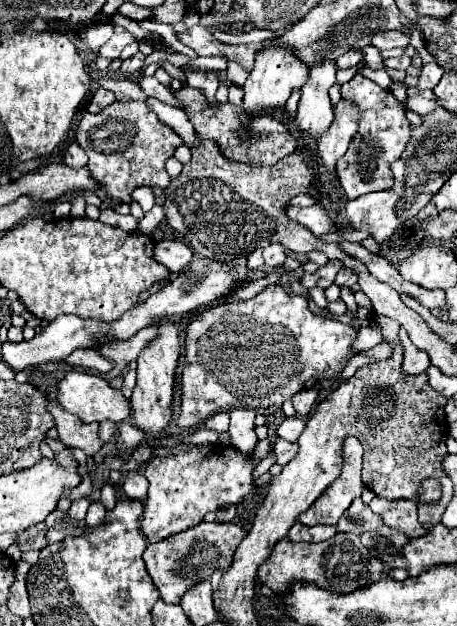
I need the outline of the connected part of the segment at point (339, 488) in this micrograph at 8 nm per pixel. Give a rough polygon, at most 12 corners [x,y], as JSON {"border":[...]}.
{"border":[[343,441],[343,471],[299,515],[299,523],[337,525],[361,497],[363,445]]}

